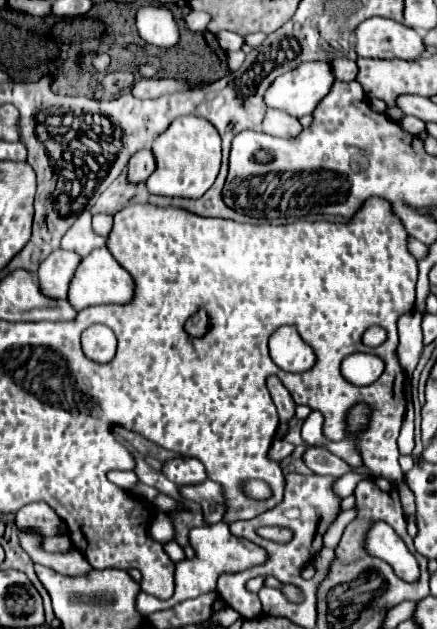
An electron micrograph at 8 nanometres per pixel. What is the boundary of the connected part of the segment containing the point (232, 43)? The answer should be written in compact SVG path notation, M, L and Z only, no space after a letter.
M218 32L218 42L222 46L222 50L230 52L230 50L240 50L244 46L244 38L238 36L238 34L232 34L232 32Z

